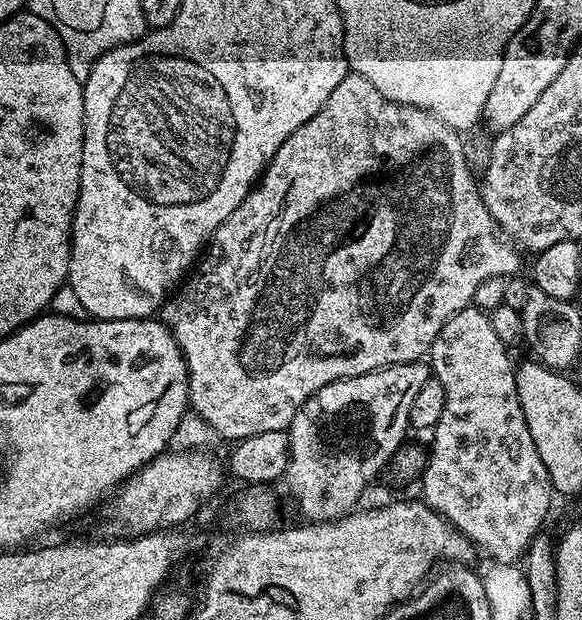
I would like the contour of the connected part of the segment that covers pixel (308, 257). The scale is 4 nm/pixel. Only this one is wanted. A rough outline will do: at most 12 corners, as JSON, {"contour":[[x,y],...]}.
{"contour":[[349,73],[158,312],[220,439],[423,360],[521,252]]}

